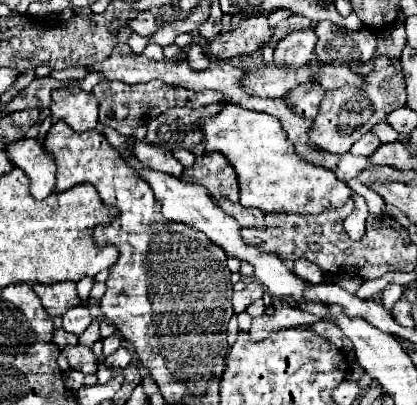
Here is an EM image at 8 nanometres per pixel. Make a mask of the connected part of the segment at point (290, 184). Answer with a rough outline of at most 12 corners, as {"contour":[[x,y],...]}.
{"contour":[[225,102],[199,120],[239,202],[319,214],[351,188],[295,154],[271,114]]}

